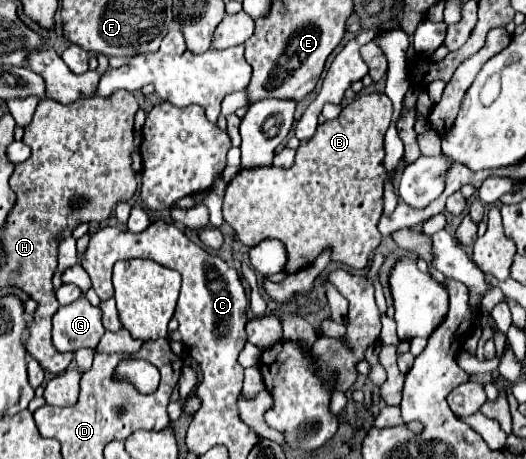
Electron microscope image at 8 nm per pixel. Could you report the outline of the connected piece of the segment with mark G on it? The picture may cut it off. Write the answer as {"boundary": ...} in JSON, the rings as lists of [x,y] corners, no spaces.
{"boundary":[[[84,297],[60,307],[52,319],[52,341],[60,353],[74,353],[82,347],[94,351],[104,331],[102,311]]]}

